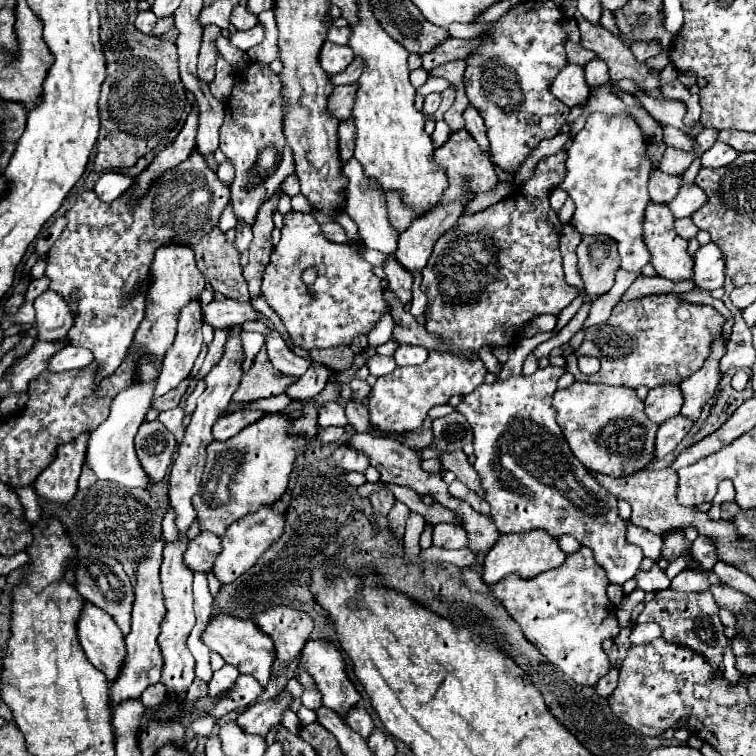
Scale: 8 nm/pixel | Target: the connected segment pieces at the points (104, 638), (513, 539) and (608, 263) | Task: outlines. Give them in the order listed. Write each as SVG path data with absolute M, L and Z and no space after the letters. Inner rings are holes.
M85 602L77 634L87 660L113 682L113 678L121 674L121 662L125 660L125 636L113 618L105 610Z
M529 530L529 534L501 534L497 544L489 550L483 562L483 580L487 584L499 582L503 576L517 572L521 578L535 578L537 574L561 566L565 552L559 548L559 542L545 534L545 530Z
M605 236L583 238L577 246L579 274L585 282L589 294L607 294L615 282L615 272L619 268L617 242Z

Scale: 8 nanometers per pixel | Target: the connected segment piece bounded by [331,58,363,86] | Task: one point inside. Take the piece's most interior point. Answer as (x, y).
(353, 71)

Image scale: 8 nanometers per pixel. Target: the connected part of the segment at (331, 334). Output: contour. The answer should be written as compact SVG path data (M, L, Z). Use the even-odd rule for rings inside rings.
M289 212L285 214L285 226L281 228L283 236L281 242L275 246L271 254L271 262L265 268L263 276L263 294L269 306L279 314L287 330L291 332L291 340L305 348L333 348L333 346L349 346L351 340L357 334L367 334L369 330L375 328L375 324L381 316L388 311L387 303L383 298L383 282L373 274L373 266L349 244L335 244L329 242L317 224L317 220L311 214L301 214L301 212ZM305 268L317 268L317 280L313 286L305 286L301 280L301 274Z

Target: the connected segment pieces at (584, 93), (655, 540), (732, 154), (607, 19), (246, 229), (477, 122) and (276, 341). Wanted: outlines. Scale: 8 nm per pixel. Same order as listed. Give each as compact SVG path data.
M567 64L555 78L551 92L569 108L585 106L589 100L589 86L585 82L585 72L581 66Z
M629 524L627 526L627 538L629 542L633 542L635 546L643 548L645 558L651 558L653 562L657 562L661 558L661 546L663 546L663 538L659 538L657 534L649 532L649 530L641 530L639 526Z
M715 142L707 152L701 156L701 166L703 168L721 168L731 164L737 158L737 150L731 146L725 146L723 142Z
M602 9L602 16L600 19L600 23L603 27L608 29L612 34L614 34L621 41L624 42L624 39L622 38L622 36L616 26L613 14L611 12L609 12L609 10Z
M237 222L235 230L237 230L235 246L237 246L237 250L239 250L239 252L245 252L245 250L249 248L249 244L251 244L251 226L245 226L245 224Z
M467 106L465 110L465 130L477 140L477 144L485 150L489 146L489 140L487 140L487 128L485 128L485 122L481 118L481 114L473 108L473 106Z
M269 332L265 336L265 342L267 342L267 352L269 352L269 360L271 364L281 370L283 374L289 374L289 376L301 376L311 366L311 362L305 358L299 358L299 356L293 354L285 340L277 334L277 332Z

